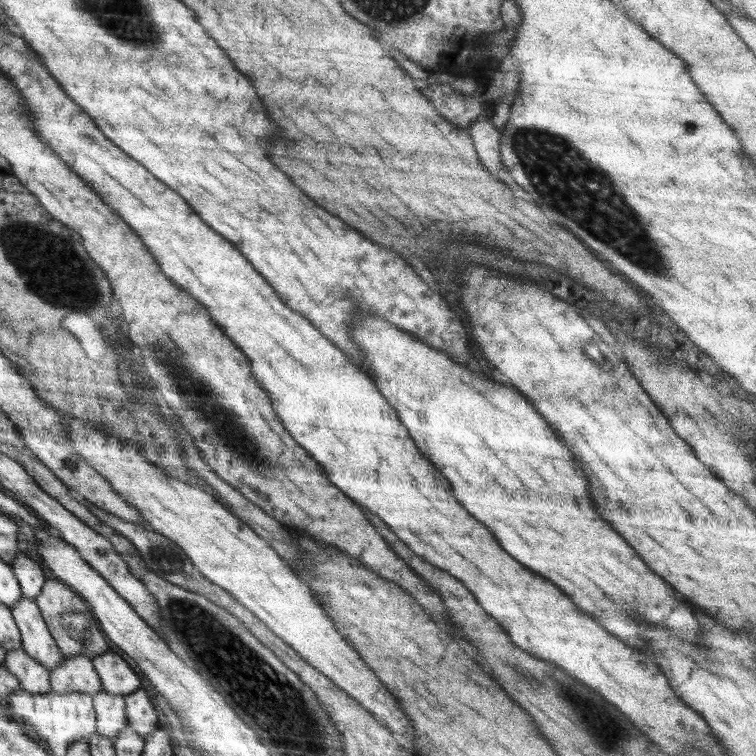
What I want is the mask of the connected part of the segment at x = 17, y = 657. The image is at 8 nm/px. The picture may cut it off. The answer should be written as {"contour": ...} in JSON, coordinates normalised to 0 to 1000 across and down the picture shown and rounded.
{"contour":[[[30,857],[7,862],[5,878],[21,894],[28,913],[42,919],[58,919],[67,915],[63,886],[37,868]]]}

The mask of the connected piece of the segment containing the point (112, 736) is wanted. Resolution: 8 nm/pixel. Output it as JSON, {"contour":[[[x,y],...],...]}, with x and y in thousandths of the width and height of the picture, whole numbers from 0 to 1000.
{"contour":[[[134,914],[123,922],[123,934],[128,947],[126,968],[135,976],[151,980],[168,958],[165,923]]]}

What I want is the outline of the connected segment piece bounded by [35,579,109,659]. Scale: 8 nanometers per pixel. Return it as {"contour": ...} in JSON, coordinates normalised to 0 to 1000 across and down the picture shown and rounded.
{"contour":[[[61,766],[56,784],[46,791],[63,835],[86,870],[114,868],[114,870],[122,872],[138,865],[144,856],[128,821],[123,817],[124,812],[118,808],[116,796],[108,794],[86,774],[75,766]]]}

